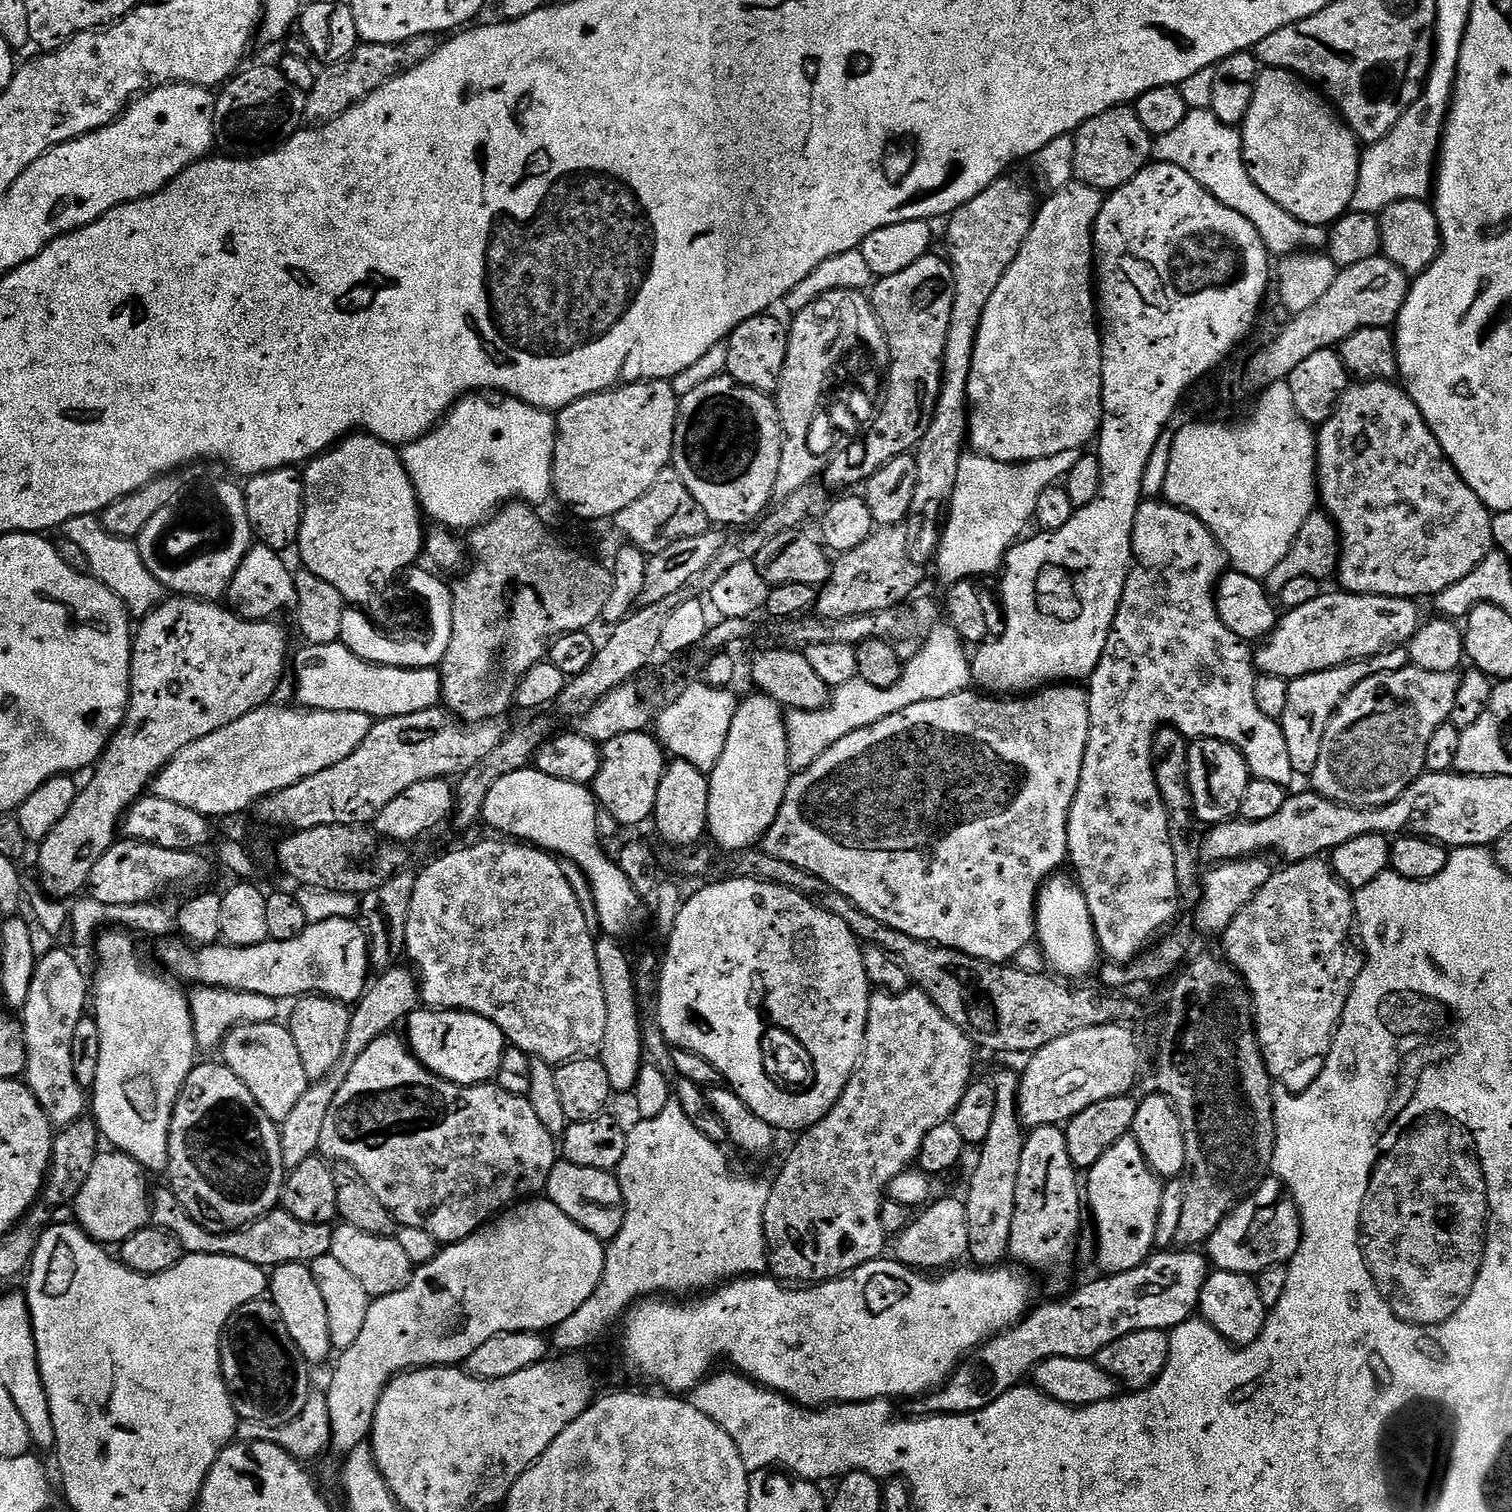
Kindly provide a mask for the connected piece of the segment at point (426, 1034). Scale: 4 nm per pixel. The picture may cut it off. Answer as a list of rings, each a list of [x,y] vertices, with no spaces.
[[[417,1010],[406,1021],[406,1043],[413,1056],[434,1076],[448,1080],[451,1084],[487,1084],[495,1081],[498,1070],[502,1066],[506,1041],[504,1031],[494,1022],[482,1018],[473,1012],[457,1012],[455,1010]]]

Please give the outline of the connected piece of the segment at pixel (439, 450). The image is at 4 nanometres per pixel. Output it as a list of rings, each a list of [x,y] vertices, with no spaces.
[[[465,398],[460,403],[453,404],[451,412],[447,413],[440,423],[429,431],[427,436],[424,436],[421,440],[416,440],[413,444],[407,445],[402,452],[402,459],[408,471],[408,477],[412,479],[416,497],[420,499],[423,515],[429,521],[432,519],[434,520],[432,522],[449,530],[457,530],[456,528],[465,528],[465,530],[479,528],[497,509],[509,502],[523,502],[529,506],[540,506],[540,503],[547,496],[551,497],[553,495],[552,459],[554,458],[554,446],[556,445],[555,415],[548,410],[531,408],[528,404],[521,403],[520,400],[504,398],[501,399],[501,404],[491,404],[490,401],[484,399],[488,398]]]

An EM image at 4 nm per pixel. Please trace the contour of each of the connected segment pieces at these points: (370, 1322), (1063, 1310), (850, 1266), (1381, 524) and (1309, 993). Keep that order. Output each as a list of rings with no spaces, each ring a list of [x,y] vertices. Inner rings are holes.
[[[532,1198],[527,1202],[517,1203],[503,1214],[489,1220],[472,1236],[467,1236],[465,1240],[459,1240],[456,1244],[441,1247],[433,1260],[419,1265],[413,1271],[408,1283],[399,1291],[375,1297],[369,1303],[366,1326],[362,1330],[362,1334],[358,1334],[358,1342],[352,1348],[343,1349],[339,1353],[340,1361],[337,1362],[336,1369],[332,1372],[332,1381],[329,1382],[328,1389],[326,1389],[330,1426],[332,1427],[331,1447],[333,1449],[336,1447],[341,1454],[347,1454],[371,1437],[374,1414],[378,1410],[378,1402],[382,1398],[384,1388],[400,1373],[419,1368],[460,1366],[468,1361],[470,1354],[474,1354],[474,1350],[478,1350],[478,1346],[490,1342],[490,1338],[501,1334],[544,1334],[557,1328],[562,1322],[566,1322],[566,1318],[570,1318],[570,1314],[574,1314],[586,1302],[586,1298],[590,1298],[590,1294],[594,1294],[594,1290],[602,1278],[605,1251],[605,1245],[600,1240],[594,1238],[586,1230],[582,1230],[582,1226],[578,1226],[569,1216],[562,1214],[562,1210],[558,1210],[558,1206],[554,1206],[554,1202],[547,1198]]]
[[[1160,1250],[1148,1257],[1147,1261],[1140,1265],[1139,1268],[1130,1270],[1126,1274],[1118,1274],[1117,1276],[1105,1275],[1104,1280],[1096,1280],[1093,1284],[1084,1284],[1076,1293],[1073,1294],[1069,1300],[1064,1300],[1058,1304],[1044,1304],[1040,1309],[1029,1311],[1028,1315],[1015,1324],[1013,1328],[1008,1328],[1005,1332],[1000,1333],[999,1336],[993,1336],[987,1344],[976,1349],[975,1353],[969,1355],[967,1359],[961,1363],[960,1367],[953,1372],[939,1390],[928,1393],[923,1397],[922,1404],[924,1404],[924,1412],[930,1416],[961,1416],[967,1412],[980,1412],[988,1404],[998,1402],[998,1398],[1002,1398],[1002,1394],[1006,1394],[1011,1388],[1019,1388],[1025,1383],[1024,1380],[1035,1373],[1037,1366],[1042,1362],[1046,1362],[1050,1358],[1078,1358],[1079,1360],[1092,1360],[1098,1355],[1106,1346],[1110,1346],[1110,1342],[1118,1342],[1118,1338],[1122,1338],[1126,1334],[1134,1334],[1142,1330],[1158,1330],[1159,1332],[1168,1332],[1169,1330],[1184,1324],[1186,1321],[1193,1319],[1194,1313],[1200,1307],[1200,1295],[1202,1294],[1202,1286],[1208,1280],[1210,1275],[1210,1264],[1203,1255],[1199,1256],[1199,1251],[1196,1250]]]
[[[912,986],[906,992],[890,993],[877,991],[868,1004],[868,1021],[866,1022],[866,1034],[864,1035],[864,1049],[860,1055],[858,1066],[845,1086],[844,1092],[838,1098],[838,1102],[826,1113],[821,1120],[812,1125],[799,1137],[800,1141],[792,1148],[784,1169],[776,1176],[776,1181],[771,1181],[768,1189],[768,1201],[766,1202],[766,1214],[764,1215],[764,1237],[768,1243],[768,1268],[771,1275],[781,1282],[787,1282],[792,1286],[815,1286],[824,1284],[827,1280],[839,1280],[841,1276],[847,1276],[855,1268],[861,1268],[866,1262],[879,1260],[885,1255],[884,1240],[886,1233],[882,1226],[882,1210],[886,1203],[886,1193],[890,1182],[898,1178],[902,1173],[909,1171],[908,1164],[917,1159],[922,1150],[922,1142],[926,1142],[926,1134],[934,1130],[934,1126],[947,1124],[951,1121],[958,1102],[962,1102],[962,1094],[966,1094],[968,1085],[973,1083],[972,1063],[976,1060],[977,1049],[974,1047],[974,1040],[965,1029],[959,1028],[934,1002]]]
[[[1370,380],[1353,383],[1340,396],[1332,417],[1319,425],[1316,432],[1316,486],[1318,500],[1329,520],[1336,525],[1338,533],[1338,581],[1345,592],[1355,592],[1357,596],[1398,596],[1401,598],[1417,598],[1429,596],[1435,598],[1440,592],[1462,582],[1494,548],[1492,542],[1492,517],[1487,506],[1466,486],[1466,482],[1458,474],[1458,470],[1448,461],[1448,455],[1442,450],[1438,438],[1430,430],[1430,426],[1422,418],[1422,414],[1407,392],[1399,383],[1387,380]]]
[[[1317,858],[1303,860],[1301,864],[1288,864],[1284,866],[1281,872],[1280,869],[1273,871],[1270,882],[1266,882],[1266,886],[1262,886],[1262,890],[1258,890],[1258,894],[1245,906],[1242,914],[1238,914],[1238,918],[1234,918],[1234,922],[1230,922],[1230,926],[1225,930],[1222,937],[1225,952],[1223,952],[1223,955],[1226,957],[1227,963],[1235,968],[1238,975],[1244,980],[1244,984],[1248,987],[1248,992],[1252,995],[1252,1011],[1256,1018],[1256,1037],[1264,1055],[1264,1065],[1268,1067],[1269,1077],[1273,1081],[1280,1080],[1283,1076],[1288,1076],[1291,1072],[1298,1071],[1303,1064],[1308,1064],[1311,1060],[1317,1059],[1316,1061],[1319,1061],[1327,1056],[1332,1048],[1332,1038],[1336,1034],[1337,1026],[1340,1025],[1340,1019],[1344,1013],[1350,991],[1349,981],[1347,979],[1344,981],[1344,943],[1348,940],[1348,931],[1351,928],[1353,931],[1353,893],[1340,883],[1336,873],[1332,870],[1331,863]]]

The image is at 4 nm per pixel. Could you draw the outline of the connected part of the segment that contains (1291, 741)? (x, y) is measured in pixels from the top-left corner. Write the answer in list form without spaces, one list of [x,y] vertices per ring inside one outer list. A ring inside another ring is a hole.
[[[1368,662],[1343,664],[1340,668],[1331,668],[1325,672],[1315,672],[1291,681],[1286,694],[1286,714],[1279,720],[1284,731],[1286,747],[1290,750],[1290,766],[1294,766],[1296,776],[1311,777],[1314,766],[1318,766],[1318,753],[1322,751],[1322,738],[1330,718],[1340,708],[1340,704],[1358,686],[1361,680],[1373,675],[1373,665]]]

